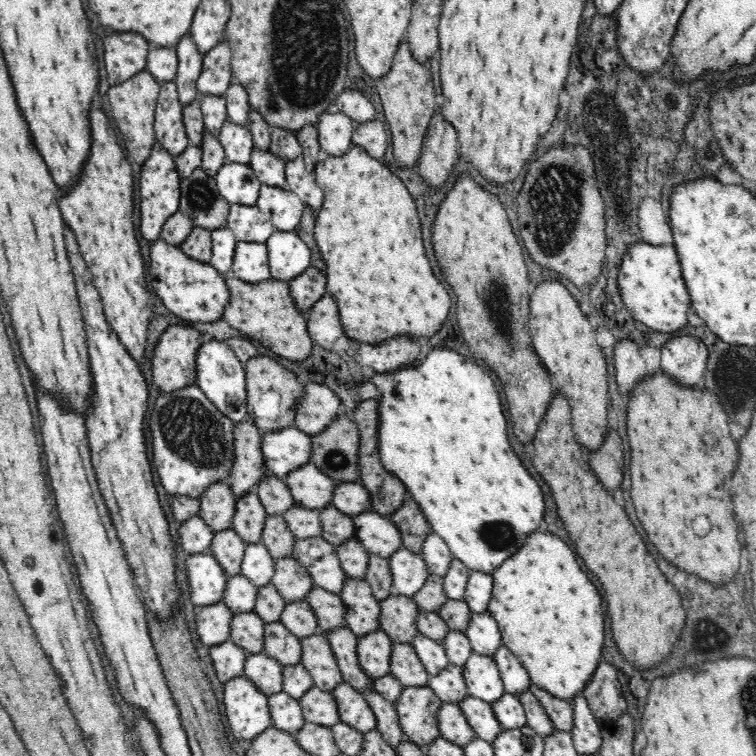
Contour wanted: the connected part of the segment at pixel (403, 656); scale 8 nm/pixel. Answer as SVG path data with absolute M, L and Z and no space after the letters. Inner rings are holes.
M393 643L390 672L403 687L428 685L429 674L411 644Z

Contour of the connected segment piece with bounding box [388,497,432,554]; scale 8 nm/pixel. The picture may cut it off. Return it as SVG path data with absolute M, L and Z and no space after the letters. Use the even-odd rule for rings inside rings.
M407 497L404 501L402 507L388 518L398 527L403 546L420 554L424 538L432 532L432 528L413 498Z

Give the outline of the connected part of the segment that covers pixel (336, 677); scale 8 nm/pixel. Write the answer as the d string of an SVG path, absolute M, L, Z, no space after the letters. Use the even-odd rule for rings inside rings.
M318 632L316 635L306 636L300 639L300 644L302 645L300 663L306 667L316 687L332 693L338 684L345 682L326 635Z

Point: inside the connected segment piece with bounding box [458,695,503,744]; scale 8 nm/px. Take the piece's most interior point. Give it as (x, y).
(479, 713)

